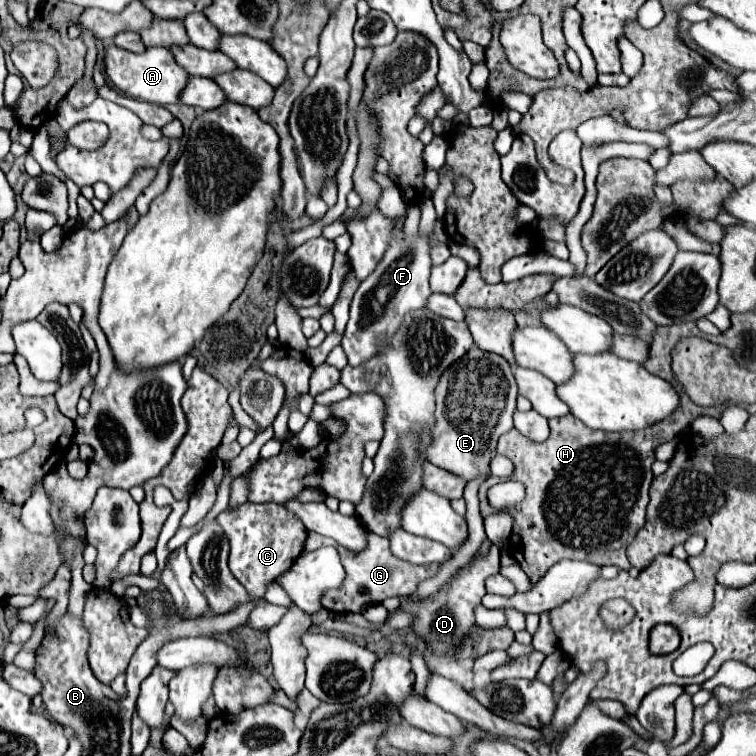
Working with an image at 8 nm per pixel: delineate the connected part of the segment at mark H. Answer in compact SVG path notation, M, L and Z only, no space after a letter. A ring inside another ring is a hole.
M693 321L671 327L657 327L657 335L653 335L651 357L645 363L645 369L671 381L681 395L679 409L653 427L633 433L605 433L589 429L585 423L567 415L561 419L549 419L551 435L543 443L525 439L517 429L511 429L499 437L497 453L507 455L515 463L511 479L525 485L525 499L511 509L515 517L511 543L515 545L515 553L521 553L513 557L529 575L529 579L541 579L547 569L561 559L581 559L629 569L625 549L635 533L645 525L645 507L649 503L649 487L653 481L651 465L655 463L655 449L661 443L677 437L697 417L711 415L719 419L721 415L721 409L717 407L701 409L695 405L689 395L685 395L683 387L675 381L669 353L673 345L687 335L702 335Z

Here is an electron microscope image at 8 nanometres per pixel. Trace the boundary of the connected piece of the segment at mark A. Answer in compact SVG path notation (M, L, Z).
M107 45L105 49L105 71L109 81L123 91L129 97L137 97L141 101L149 101L155 105L167 105L167 103L177 103L181 91L187 85L189 73L177 65L169 49L163 47L151 47L145 53L137 55L125 49L119 49L115 45Z

